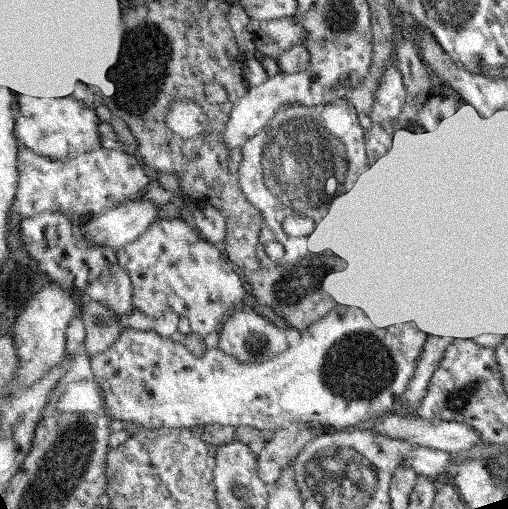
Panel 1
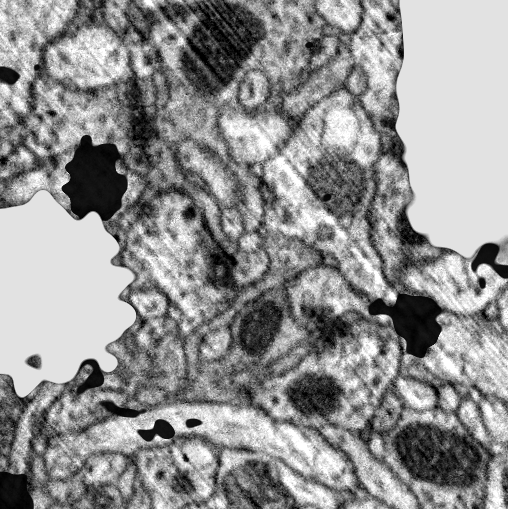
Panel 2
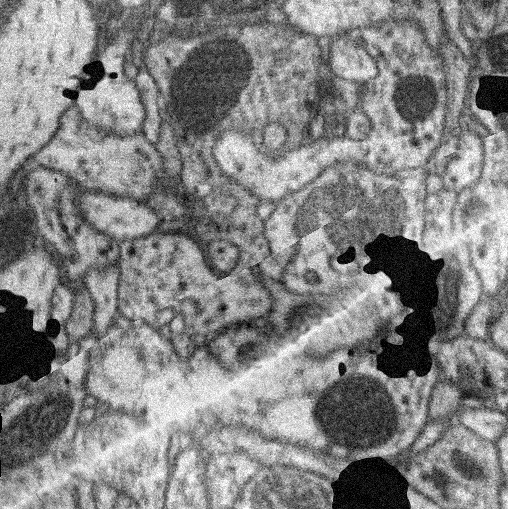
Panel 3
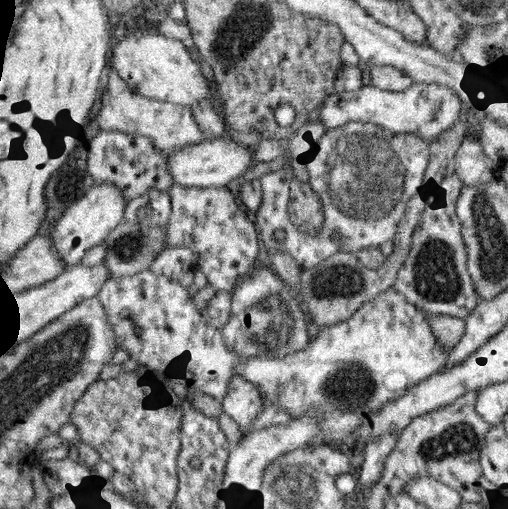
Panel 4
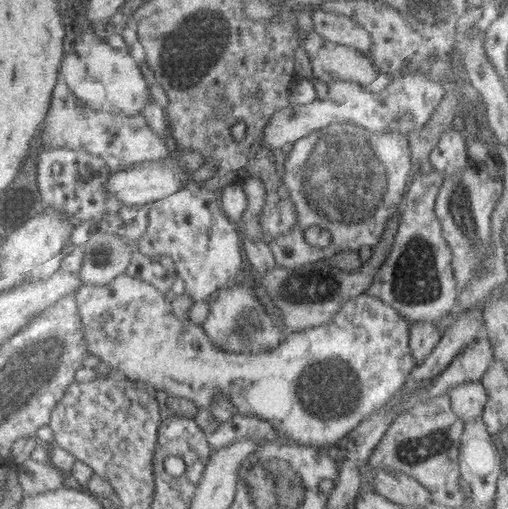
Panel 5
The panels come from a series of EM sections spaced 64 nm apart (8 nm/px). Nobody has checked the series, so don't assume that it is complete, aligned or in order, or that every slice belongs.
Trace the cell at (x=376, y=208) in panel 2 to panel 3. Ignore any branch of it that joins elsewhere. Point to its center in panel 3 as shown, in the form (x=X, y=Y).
(x=447, y=289)

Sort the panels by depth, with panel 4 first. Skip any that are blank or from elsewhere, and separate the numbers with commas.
4, 5, 1, 3, 2

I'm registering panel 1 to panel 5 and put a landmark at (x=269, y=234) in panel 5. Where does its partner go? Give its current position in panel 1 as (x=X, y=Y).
(x=251, y=241)

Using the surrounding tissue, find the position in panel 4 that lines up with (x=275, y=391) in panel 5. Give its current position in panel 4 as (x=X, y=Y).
(x=295, y=389)

